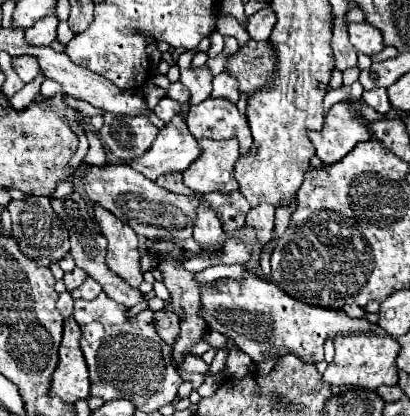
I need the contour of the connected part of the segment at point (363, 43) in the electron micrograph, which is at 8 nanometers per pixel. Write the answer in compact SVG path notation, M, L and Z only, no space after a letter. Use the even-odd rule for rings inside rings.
M367 22L349 24L349 38L351 38L351 44L355 46L355 50L365 52L365 54L375 54L375 52L381 52L381 48L383 48L381 34L377 32L377 28L373 28Z

